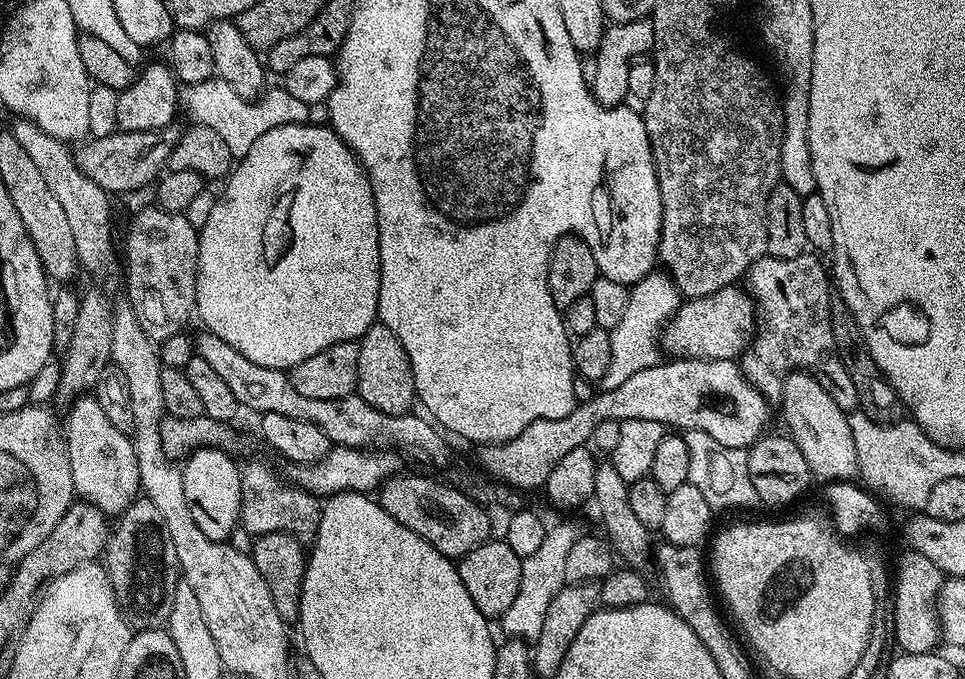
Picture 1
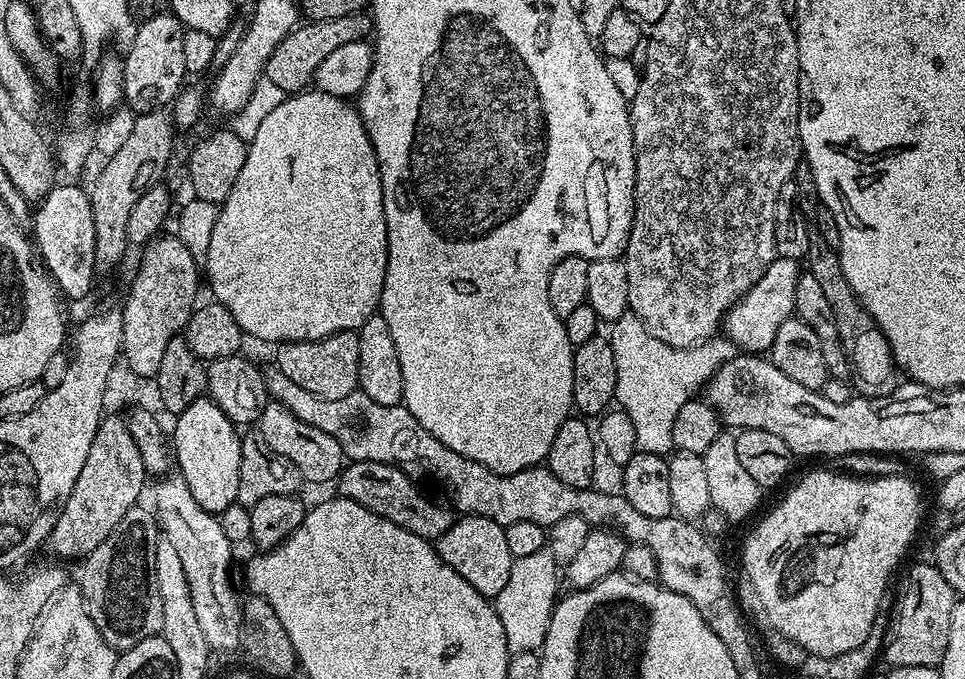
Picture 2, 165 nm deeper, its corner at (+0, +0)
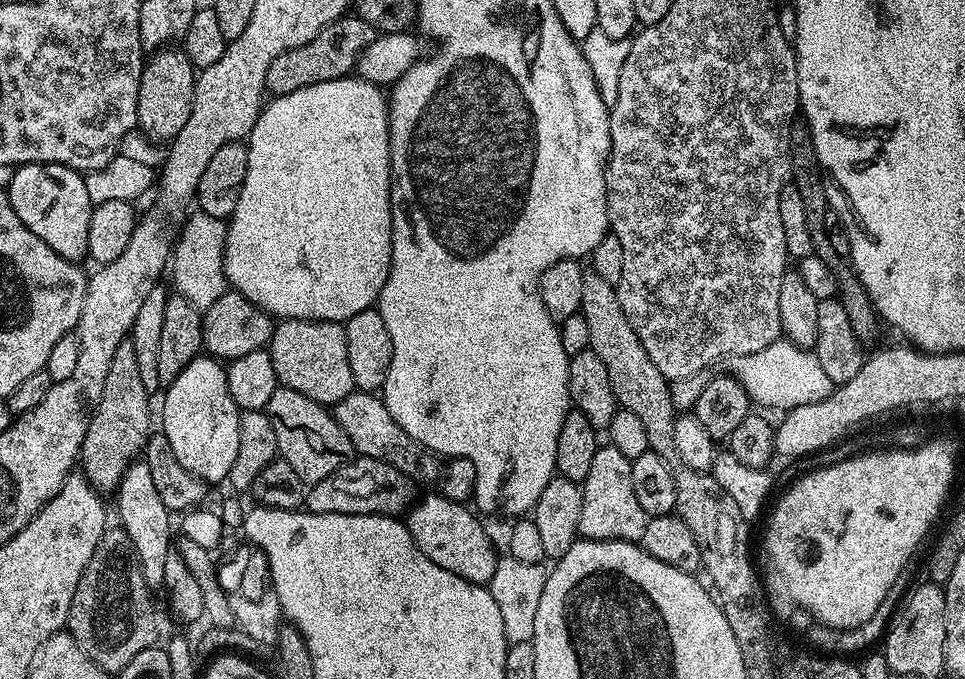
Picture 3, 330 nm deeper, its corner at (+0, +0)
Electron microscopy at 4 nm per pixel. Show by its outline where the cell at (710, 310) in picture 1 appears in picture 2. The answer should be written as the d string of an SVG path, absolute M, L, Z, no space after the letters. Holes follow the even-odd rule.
M777 256L766 274L762 274L762 278L754 282L752 289L745 292L744 297L728 309L722 328L727 339L731 340L737 349L748 354L764 354L771 349L774 334L778 334L778 326L793 319L800 275L802 268L797 261Z

